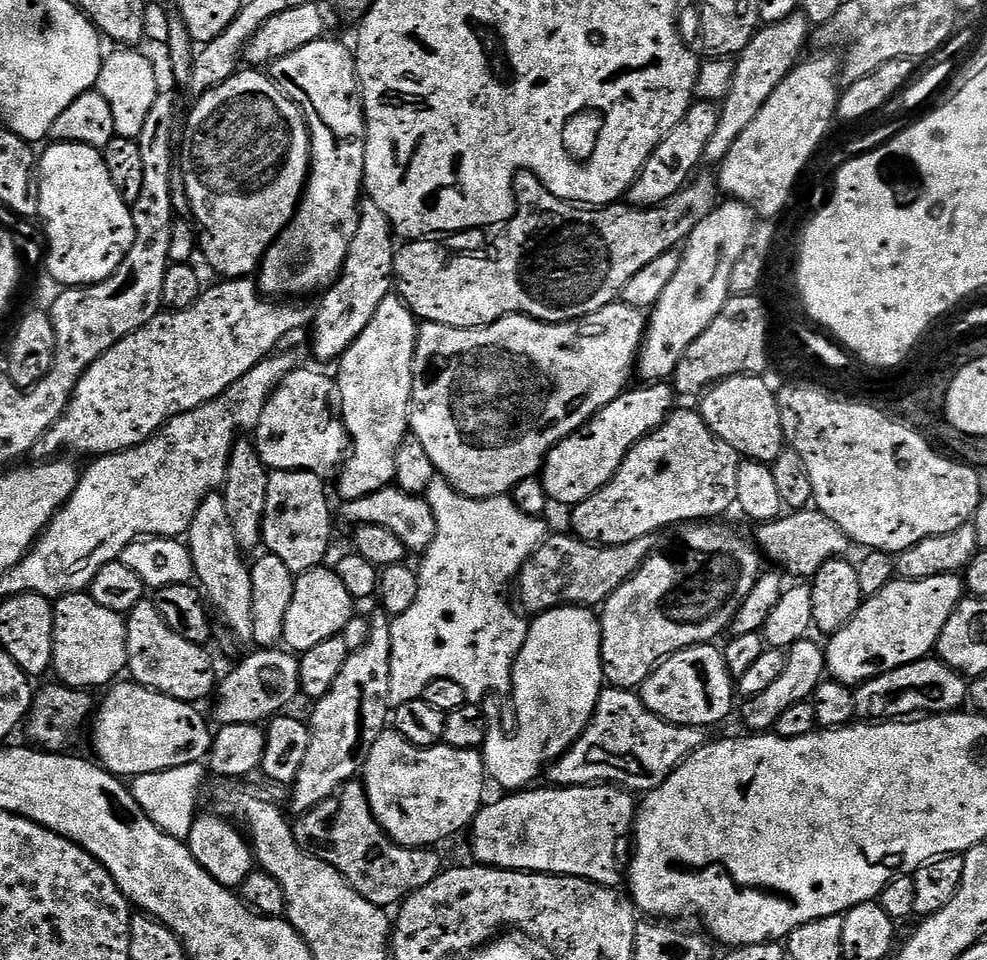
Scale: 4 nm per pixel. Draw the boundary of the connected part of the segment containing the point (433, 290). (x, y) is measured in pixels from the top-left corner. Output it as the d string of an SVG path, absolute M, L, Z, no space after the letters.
M522 170L516 173L512 183L512 189L516 195L516 212L512 215L506 227L497 231L500 233L489 242L488 249L485 252L480 248L474 249L473 252L468 248L460 248L455 252L454 249L447 248L444 244L439 244L441 241L436 238L425 238L405 243L397 251L396 261L394 262L395 291L400 299L408 305L409 310L412 311L412 315L416 317L417 321L441 324L451 328L484 328L487 324L498 322L503 316L529 316L531 320L541 320L547 324L561 324L578 318L586 318L606 306L617 303L623 297L626 290L626 282L630 282L630 278L634 278L634 274L638 274L638 270L643 270L646 266L650 266L650 262L654 262L654 258L659 258L662 254L679 249L687 241L689 234L694 230L694 226L698 226L698 222L702 222L702 218L706 218L706 214L710 214L715 210L722 196L721 189L713 177L711 180L708 176L702 176L693 179L688 187L682 189L673 200L668 200L665 204L659 204L657 208L634 208L627 202L617 202L607 206L577 206L570 204L568 201L550 194L550 190L546 190L543 182L530 170Z

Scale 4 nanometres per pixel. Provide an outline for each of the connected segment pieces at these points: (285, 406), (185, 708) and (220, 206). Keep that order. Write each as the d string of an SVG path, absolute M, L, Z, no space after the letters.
M301 366L287 376L272 391L272 396L262 410L262 418L254 429L254 443L262 462L273 472L278 470L298 470L328 478L343 465L350 452L348 431L344 416L340 413L340 386L324 372Z
M135 682L120 683L113 683L103 693L104 705L95 709L90 724L95 759L107 772L131 778L207 761L214 732L211 727L208 729L195 703L170 698Z
M248 70L252 72L237 71L226 82L222 82L216 88L203 93L200 100L192 108L188 116L188 129L183 129L182 144L184 140L184 152L179 153L178 160L182 165L184 181L186 182L186 194L191 215L196 215L195 223L199 228L198 244L202 249L202 256L208 259L208 264L217 272L220 278L248 278L259 269L260 262L268 252L268 247L283 234L288 223L296 214L300 206L300 197L304 195L304 185L308 183L308 169L312 163L312 141L308 134L308 123L304 121L300 108L281 90L272 80L271 75L262 73L260 70Z

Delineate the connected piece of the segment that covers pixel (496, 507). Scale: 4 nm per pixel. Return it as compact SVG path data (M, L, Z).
M437 478L434 482L430 482L426 499L430 510L434 510L434 522L436 523L436 533L434 534L434 542L430 542L428 551L423 553L421 564L418 564L416 577L418 578L418 599L414 602L414 606L410 606L410 610L406 610L406 614L395 617L392 620L392 629L390 630L390 698L389 705L395 706L402 702L410 702L411 700L419 700L423 697L426 686L430 686L430 682L434 682L438 678L450 678L450 682L458 682L458 686L462 686L462 690L466 690L469 701L483 701L483 696L488 696L493 692L500 699L500 724L503 735L513 736L518 730L518 710L512 701L512 667L516 664L518 654L522 650L522 646L526 642L526 634L528 633L529 621L518 611L517 605L508 601L508 591L513 591L514 585L517 583L519 574L526 566L528 559L535 554L536 551L544 544L550 535L550 529L543 523L545 522L539 516L531 516L523 512L511 495L495 496L486 500L475 500L469 496L464 496L457 492L447 480Z

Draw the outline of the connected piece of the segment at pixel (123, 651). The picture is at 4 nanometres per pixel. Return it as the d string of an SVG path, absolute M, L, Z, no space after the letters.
M87 591L75 592L69 596L61 596L55 601L54 611L54 650L52 651L52 668L57 672L59 683L70 688L81 690L103 689L111 685L128 666L128 626L125 617L114 610L106 610L106 606L98 606Z

